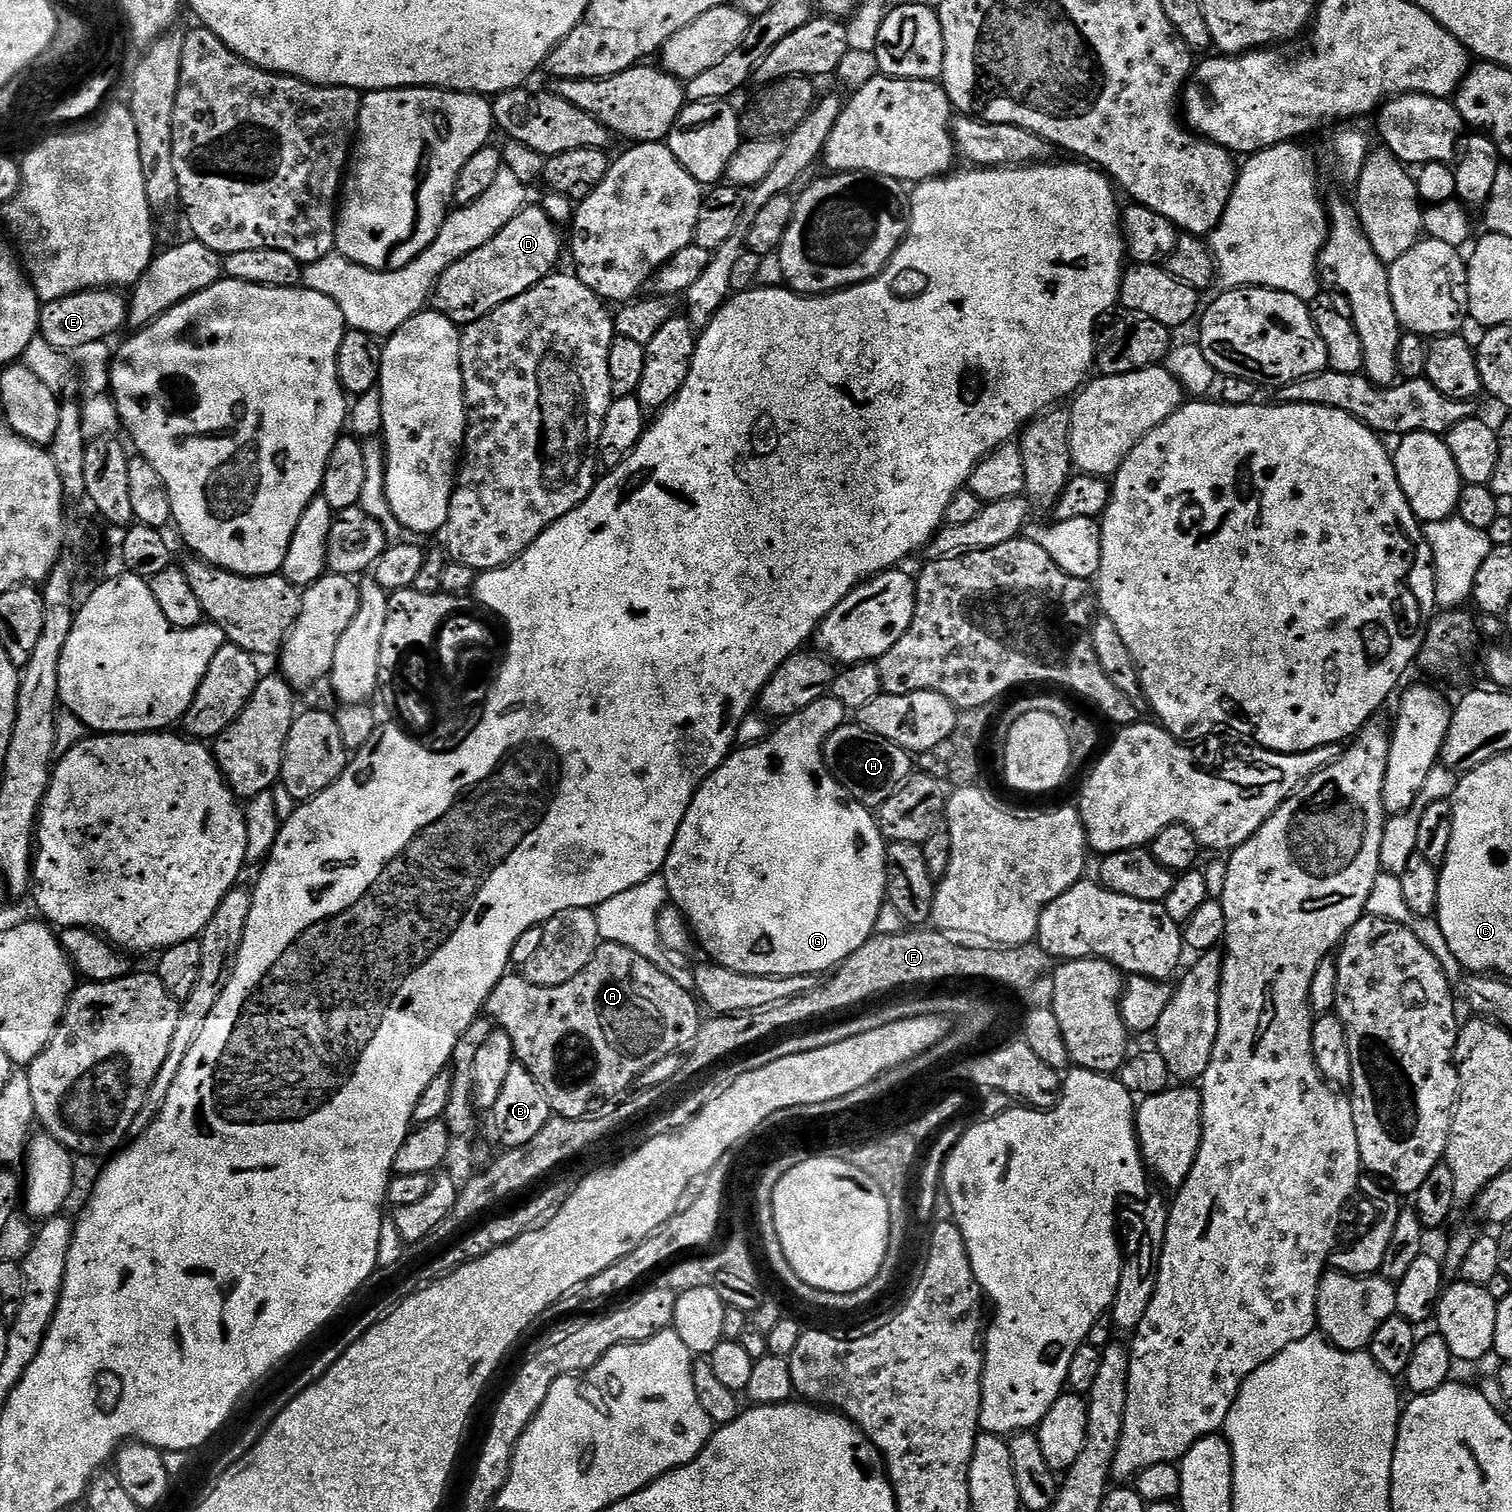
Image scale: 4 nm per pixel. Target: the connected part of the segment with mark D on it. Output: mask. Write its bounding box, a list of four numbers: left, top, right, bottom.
[430,206,561,326]

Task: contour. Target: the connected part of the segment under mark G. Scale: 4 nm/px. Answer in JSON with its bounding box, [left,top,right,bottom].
[662,694,888,976]

